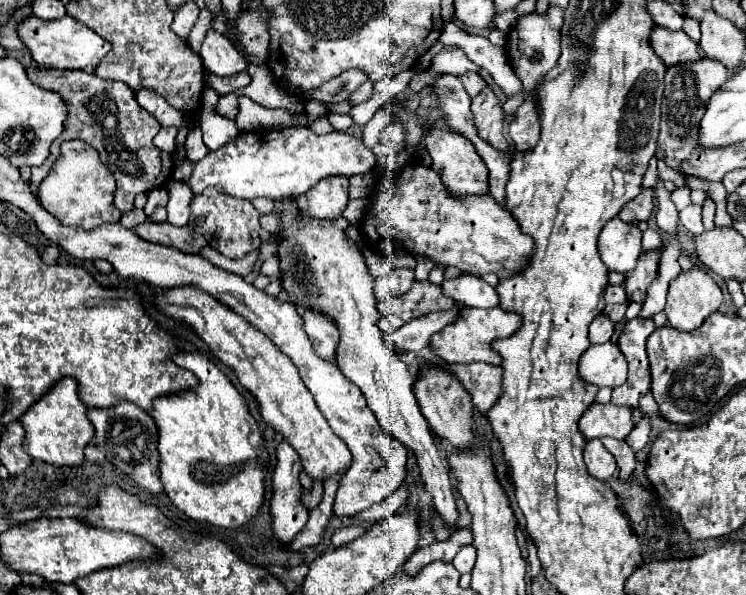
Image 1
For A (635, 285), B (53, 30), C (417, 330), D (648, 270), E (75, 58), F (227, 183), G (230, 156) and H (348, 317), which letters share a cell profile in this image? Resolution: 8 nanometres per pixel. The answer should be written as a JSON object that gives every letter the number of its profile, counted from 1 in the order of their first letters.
{"A":1,"B":2,"C":3,"D":1,"E":2,"F":4,"G":4,"H":5}

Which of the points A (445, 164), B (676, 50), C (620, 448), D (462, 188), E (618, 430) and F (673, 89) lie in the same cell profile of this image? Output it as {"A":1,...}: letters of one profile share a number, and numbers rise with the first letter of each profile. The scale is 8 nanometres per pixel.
{"A":1,"B":2,"C":3,"D":1,"E":4,"F":5}

